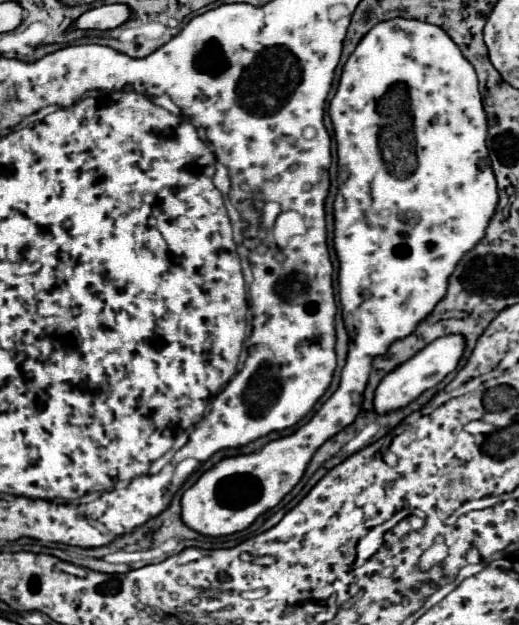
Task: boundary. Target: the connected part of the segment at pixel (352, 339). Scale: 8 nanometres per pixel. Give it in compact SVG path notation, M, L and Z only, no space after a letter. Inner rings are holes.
M405 18L377 24L357 44L343 66L339 88L329 104L329 116L333 120L339 158L333 246L339 258L339 300L349 334L347 364L343 366L339 388L307 424L289 436L267 442L253 454L219 460L185 490L181 498L181 518L191 530L205 536L241 532L259 514L279 504L301 480L315 450L355 420L373 356L385 354L385 348L389 348L393 340L409 336L445 296L447 278L463 254L485 236L485 228L499 202L497 182L487 158L487 116L477 88L477 74L439 26ZM387 124L389 144L385 146L381 142L381 132Z

